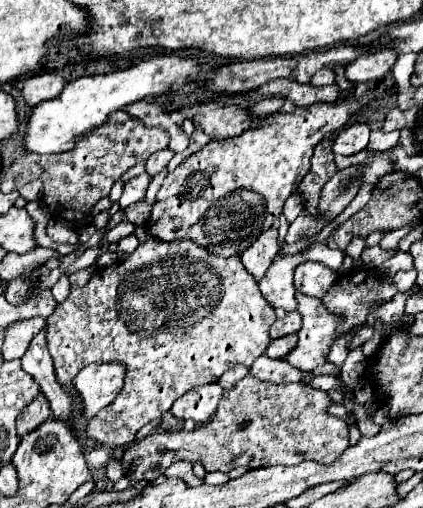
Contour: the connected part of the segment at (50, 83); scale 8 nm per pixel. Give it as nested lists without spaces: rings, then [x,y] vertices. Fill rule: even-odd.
[[[48,72],[36,74],[36,76],[30,76],[24,80],[22,98],[28,106],[36,106],[38,102],[58,96],[62,92],[64,84],[66,82],[58,74],[48,74]]]

